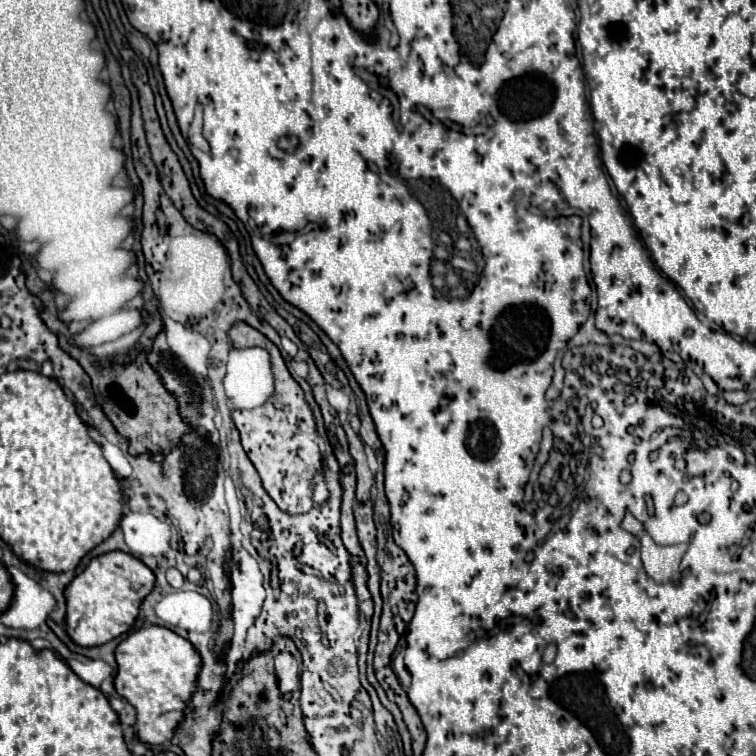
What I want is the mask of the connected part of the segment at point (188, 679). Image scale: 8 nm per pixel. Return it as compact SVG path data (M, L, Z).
M146 625L132 631L116 649L114 687L136 709L136 737L146 745L170 741L174 727L182 719L182 709L194 693L200 657L194 647L174 631L158 625Z

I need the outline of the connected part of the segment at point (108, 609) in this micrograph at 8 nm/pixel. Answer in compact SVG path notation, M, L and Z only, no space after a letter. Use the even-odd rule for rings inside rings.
M112 551L94 557L64 589L68 637L80 647L96 647L126 633L138 615L140 599L144 599L152 587L154 573L134 555Z

